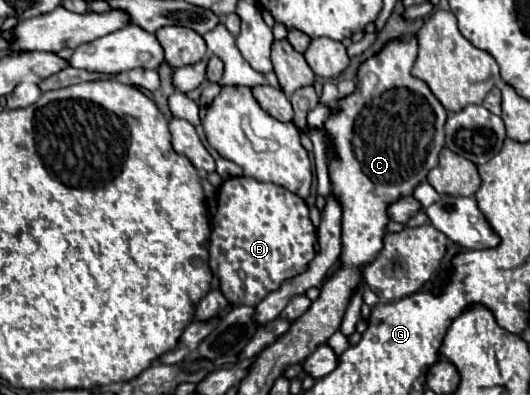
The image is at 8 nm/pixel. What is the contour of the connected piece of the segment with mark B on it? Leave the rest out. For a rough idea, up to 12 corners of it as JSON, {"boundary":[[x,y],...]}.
{"boundary":[[225,179],[209,267],[257,307],[315,257],[309,207]]}

